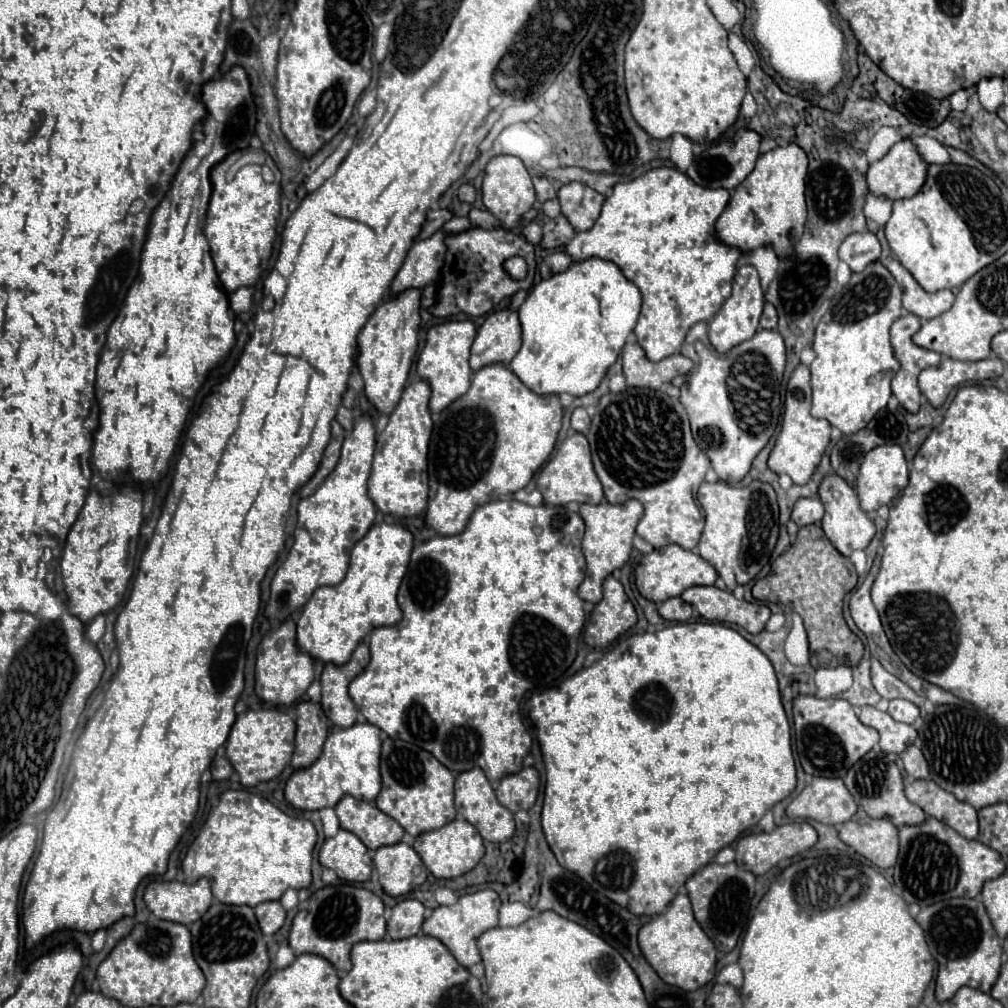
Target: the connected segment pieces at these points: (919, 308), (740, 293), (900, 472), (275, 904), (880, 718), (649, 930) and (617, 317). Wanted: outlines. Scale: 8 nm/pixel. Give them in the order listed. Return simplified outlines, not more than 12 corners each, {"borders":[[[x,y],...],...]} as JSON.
{"borders":[[[897,259],[885,267],[903,289],[903,309],[927,321],[945,313],[949,289],[927,293]],[[735,275],[731,297],[709,323],[719,353],[759,329],[765,295],[751,275]],[[899,445],[871,449],[857,475],[863,511],[889,505],[909,483]],[[279,901],[255,907],[259,927],[265,935],[279,931],[285,923],[285,909]],[[865,705],[863,725],[881,735],[879,747],[899,755],[917,737],[911,725]],[[687,895],[641,927],[659,977],[695,991],[715,977],[715,945]],[[573,261],[519,307],[509,369],[539,395],[591,393],[641,291]]]}

